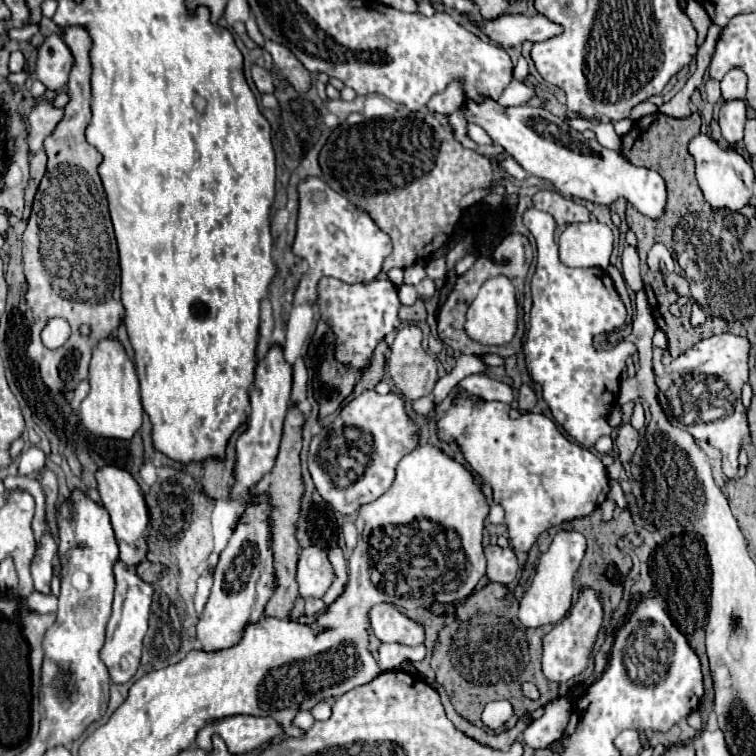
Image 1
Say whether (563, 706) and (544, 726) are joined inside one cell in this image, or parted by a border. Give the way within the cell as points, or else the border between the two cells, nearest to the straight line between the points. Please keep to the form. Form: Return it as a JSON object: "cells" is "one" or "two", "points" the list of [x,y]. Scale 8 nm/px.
{"cells":"one","points":[[551,717]]}

